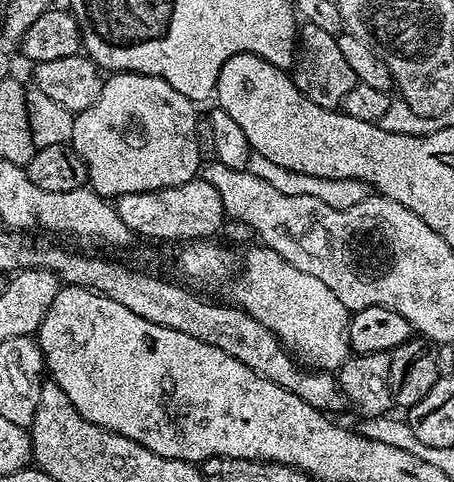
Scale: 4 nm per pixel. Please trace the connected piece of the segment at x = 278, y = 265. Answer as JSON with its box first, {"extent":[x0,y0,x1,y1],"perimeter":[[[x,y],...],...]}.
{"extent":[232,246,351,373],"perimeter":[[[253,246],[245,256],[245,273],[233,284],[232,303],[245,311],[255,322],[263,322],[271,334],[281,339],[281,345],[288,348],[290,353],[306,369],[318,372],[336,373],[341,365],[349,359],[351,349],[349,346],[349,318],[350,311],[311,274],[299,270],[289,260],[283,259],[275,250],[264,246]]]}

